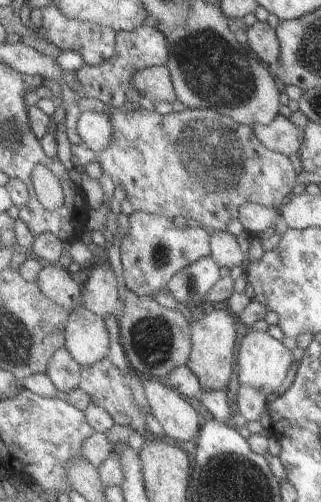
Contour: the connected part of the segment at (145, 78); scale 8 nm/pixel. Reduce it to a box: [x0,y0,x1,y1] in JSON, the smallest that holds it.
[131,65,177,102]

